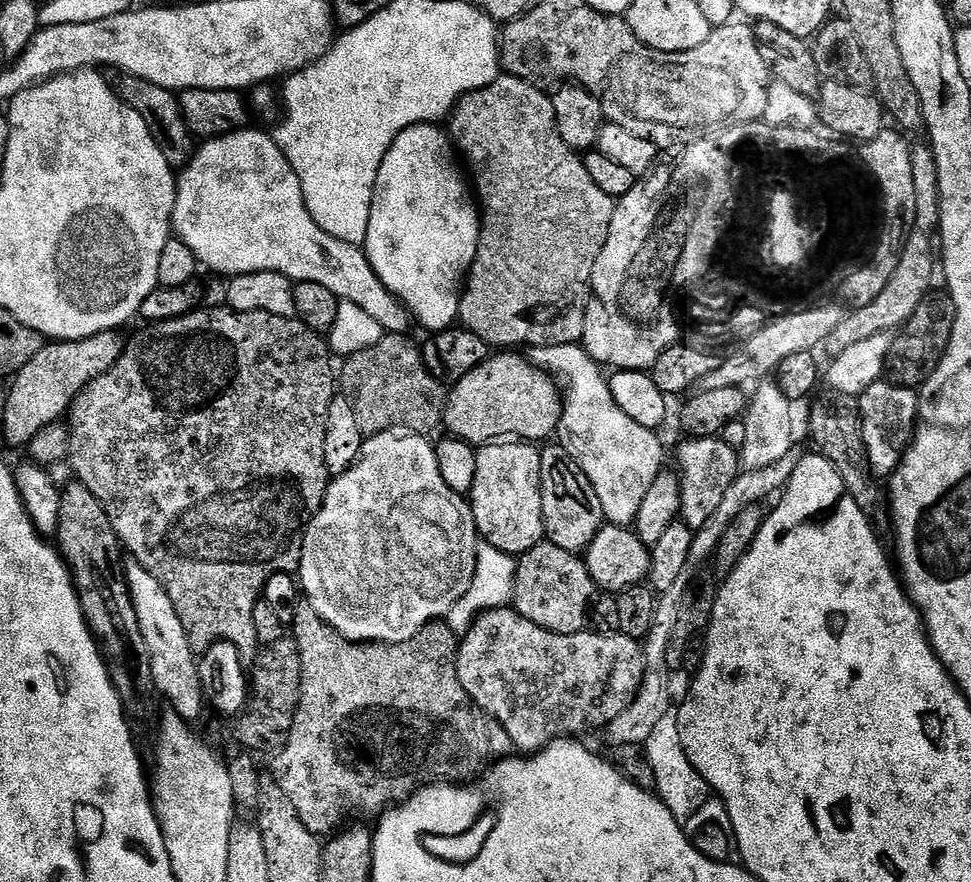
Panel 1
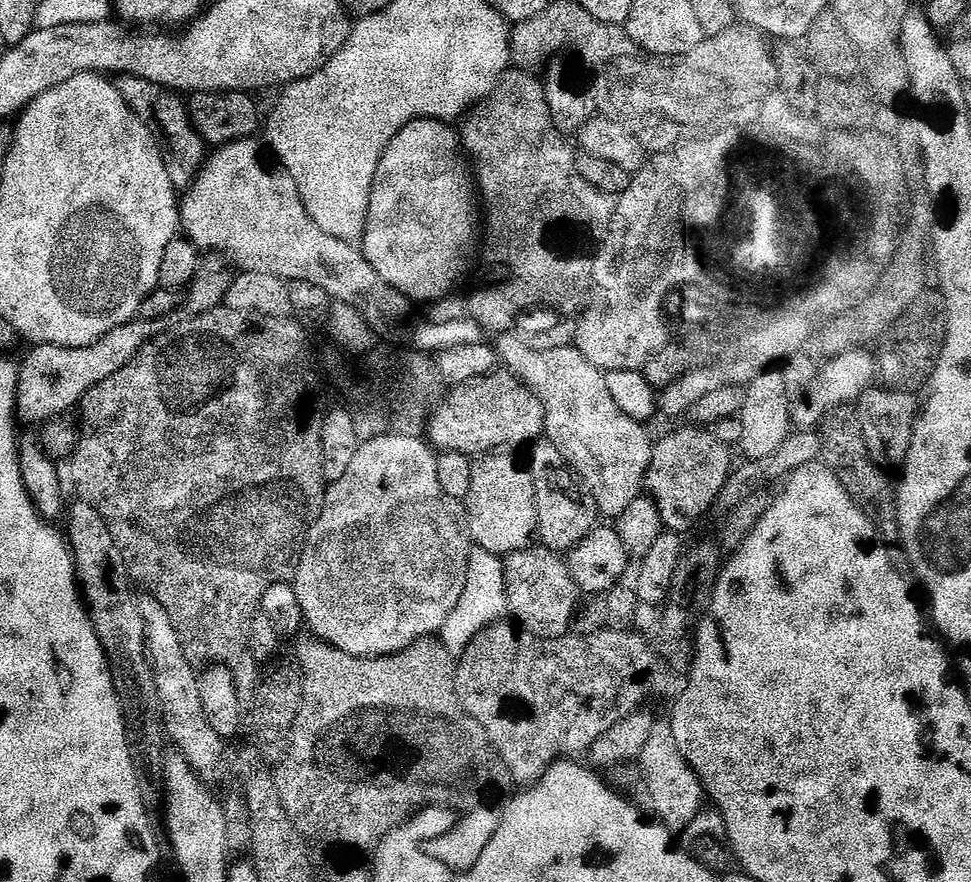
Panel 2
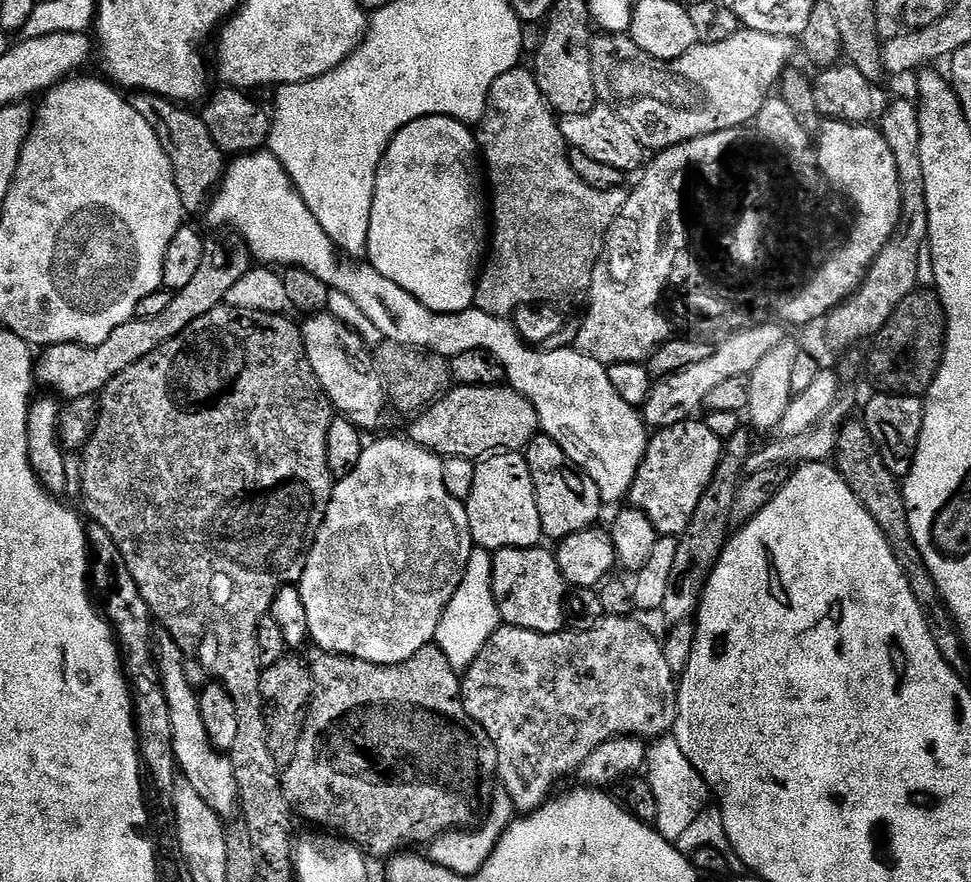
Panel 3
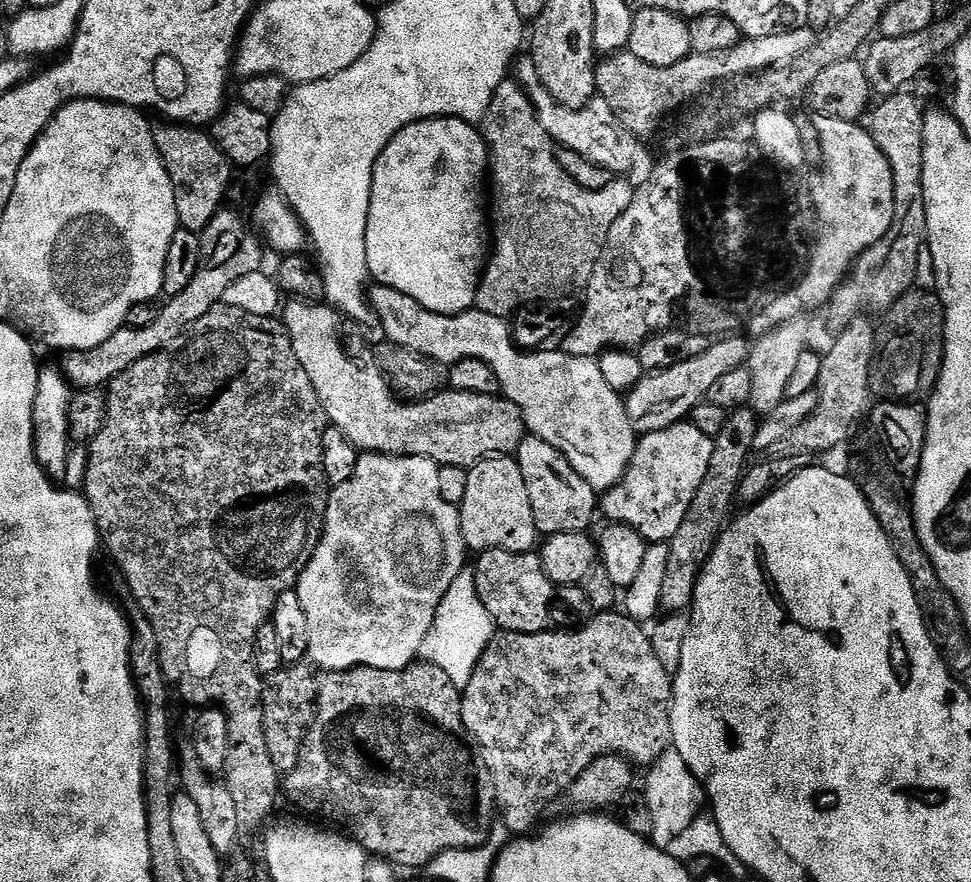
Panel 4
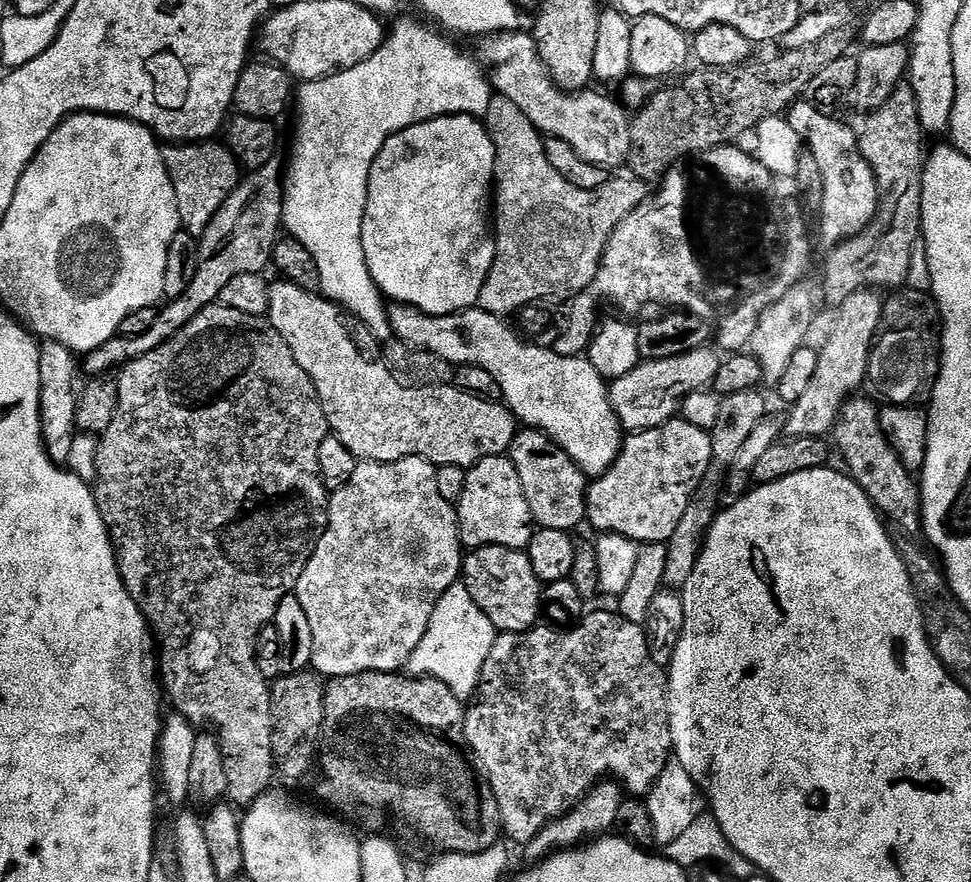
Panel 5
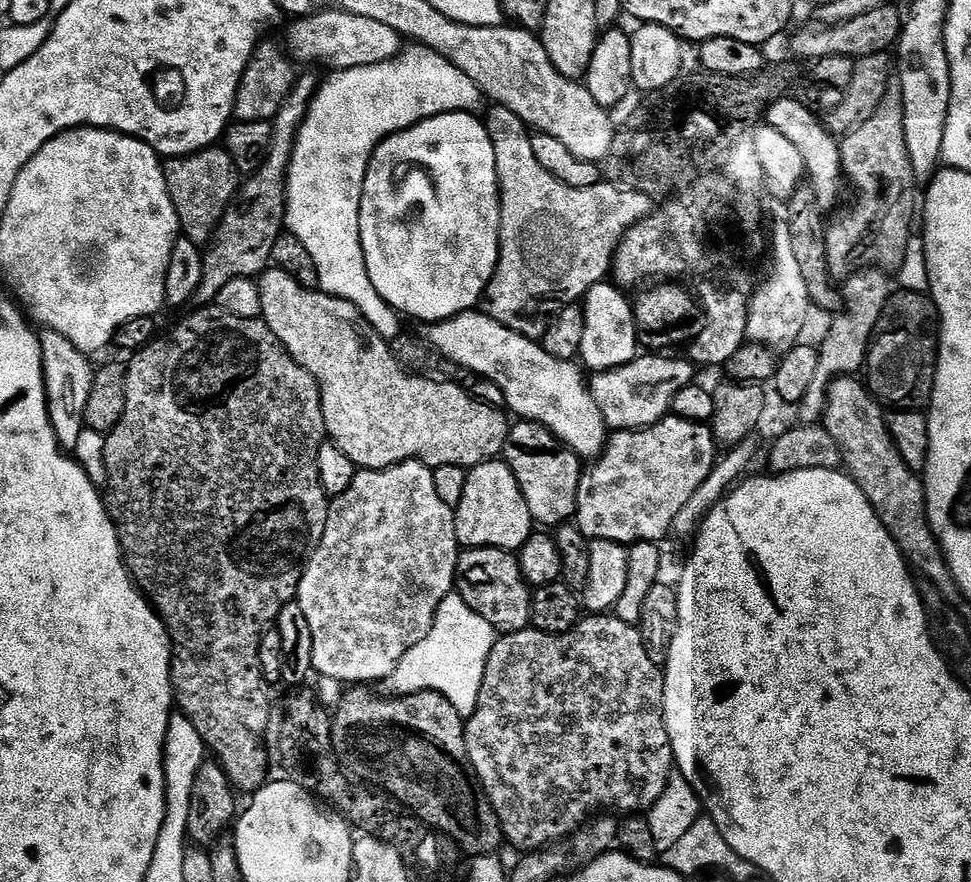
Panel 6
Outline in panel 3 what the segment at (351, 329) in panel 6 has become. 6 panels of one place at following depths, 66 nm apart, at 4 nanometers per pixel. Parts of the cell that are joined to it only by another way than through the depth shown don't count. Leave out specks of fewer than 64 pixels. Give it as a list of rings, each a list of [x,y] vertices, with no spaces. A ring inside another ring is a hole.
[[[329,314],[307,317],[300,328],[304,356],[333,409],[349,424],[361,429],[376,428],[384,416],[386,388],[364,361],[360,337],[338,318]],[[507,386],[453,387],[415,417],[410,439],[441,458],[453,456],[476,462],[498,452],[520,452],[537,435],[539,424],[532,403]]]

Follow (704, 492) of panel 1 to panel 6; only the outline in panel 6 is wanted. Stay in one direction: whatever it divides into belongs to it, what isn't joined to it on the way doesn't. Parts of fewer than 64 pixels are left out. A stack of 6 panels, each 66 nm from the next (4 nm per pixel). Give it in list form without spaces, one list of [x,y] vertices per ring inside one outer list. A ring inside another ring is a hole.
[[[669,414],[648,428],[613,431],[599,457],[581,471],[574,523],[589,541],[609,540],[625,546],[638,544],[641,540],[663,541],[663,536],[671,533],[678,510],[682,510],[682,506],[690,502],[694,490],[706,482],[706,474],[710,474],[717,459],[718,445],[707,423],[699,424]]]

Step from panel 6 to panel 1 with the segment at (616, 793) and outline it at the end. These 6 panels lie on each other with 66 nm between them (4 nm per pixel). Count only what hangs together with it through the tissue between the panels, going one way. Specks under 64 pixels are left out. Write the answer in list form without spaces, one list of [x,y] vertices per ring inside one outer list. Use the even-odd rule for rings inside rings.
[[[505,606],[492,608],[488,612],[481,612],[472,621],[468,633],[459,637],[456,649],[456,669],[458,670],[458,682],[462,682],[462,686],[466,690],[466,694],[472,699],[472,703],[477,704],[487,716],[491,716],[492,719],[500,723],[503,735],[508,735],[506,737],[507,743],[515,751],[516,748],[520,751],[517,753],[535,754],[556,740],[579,737],[581,735],[579,732],[592,732],[595,728],[607,729],[608,724],[614,718],[618,718],[618,714],[622,714],[622,710],[626,710],[626,706],[630,706],[630,702],[634,702],[634,698],[640,689],[644,677],[644,645],[634,637],[623,634],[605,634],[591,630],[575,632],[574,634],[554,634],[550,630],[542,630],[542,626],[534,626],[534,622],[530,622],[530,618],[522,618],[522,614],[518,614],[515,607]]]

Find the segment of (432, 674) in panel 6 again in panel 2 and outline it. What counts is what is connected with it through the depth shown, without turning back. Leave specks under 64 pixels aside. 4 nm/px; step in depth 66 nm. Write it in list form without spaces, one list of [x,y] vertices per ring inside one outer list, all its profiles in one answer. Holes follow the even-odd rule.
[[[473,547],[462,598],[458,598],[458,606],[454,606],[450,618],[446,618],[446,622],[440,627],[438,639],[446,646],[446,650],[450,650],[452,657],[459,658],[466,650],[466,646],[474,642],[479,632],[503,621],[507,611],[503,559],[481,548]]]

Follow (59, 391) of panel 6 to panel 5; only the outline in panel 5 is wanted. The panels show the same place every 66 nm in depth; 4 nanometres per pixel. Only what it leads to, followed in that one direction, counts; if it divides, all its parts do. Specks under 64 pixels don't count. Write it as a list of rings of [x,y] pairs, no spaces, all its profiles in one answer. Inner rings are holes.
[[[44,340],[40,344],[38,374],[40,375],[40,421],[44,435],[44,448],[54,463],[64,466],[68,463],[70,450],[78,435],[76,411],[86,377],[77,353],[53,340]]]

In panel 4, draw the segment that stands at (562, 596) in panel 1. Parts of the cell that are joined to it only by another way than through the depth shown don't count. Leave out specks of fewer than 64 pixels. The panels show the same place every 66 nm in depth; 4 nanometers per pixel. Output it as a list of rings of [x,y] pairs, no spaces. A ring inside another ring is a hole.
[[[495,548],[475,557],[478,598],[490,614],[500,632],[534,634],[549,627],[554,604],[554,586],[542,566],[539,555],[531,552],[511,552]]]

